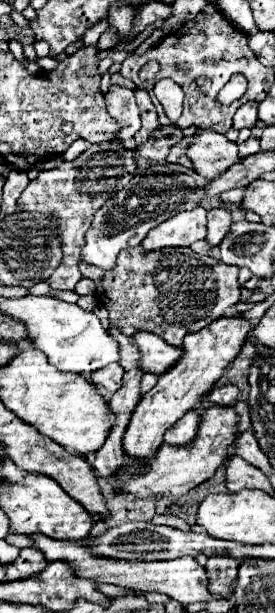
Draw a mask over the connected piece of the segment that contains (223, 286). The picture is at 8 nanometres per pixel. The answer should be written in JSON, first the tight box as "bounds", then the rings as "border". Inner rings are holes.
{"bounds":[79,246,239,346],"border":[[[135,246],[119,252],[113,270],[101,270],[83,260],[79,262],[79,270],[85,278],[95,282],[95,298],[107,308],[111,326],[117,326],[125,336],[147,330],[161,336],[171,346],[181,346],[187,332],[205,328],[239,302],[239,268],[197,254],[191,248],[145,252],[141,246]]]}

